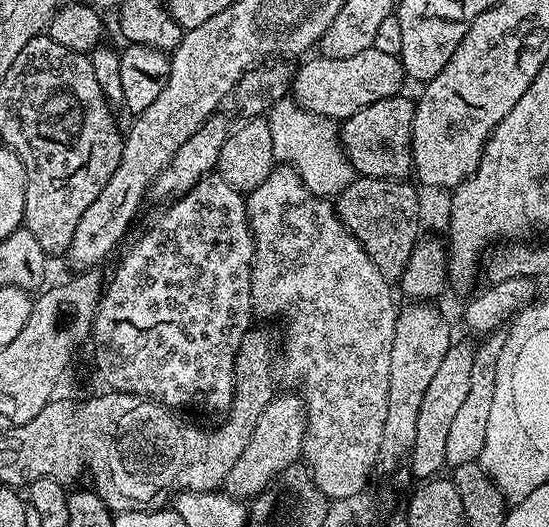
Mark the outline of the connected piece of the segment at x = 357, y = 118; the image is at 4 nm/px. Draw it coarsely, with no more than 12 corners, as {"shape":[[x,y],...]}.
{"shape":[[399,93],[341,124],[359,176],[411,174],[415,100]]}

